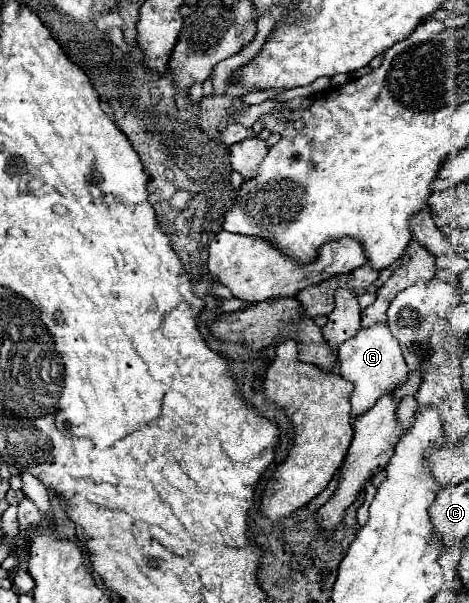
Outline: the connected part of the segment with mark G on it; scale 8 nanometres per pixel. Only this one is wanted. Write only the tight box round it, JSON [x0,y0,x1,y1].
[339,322,407,416]

